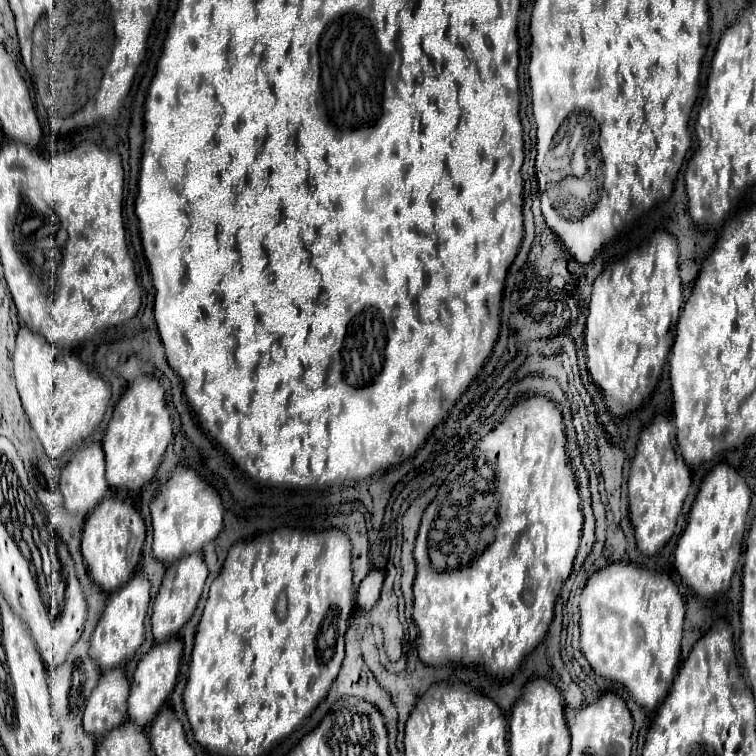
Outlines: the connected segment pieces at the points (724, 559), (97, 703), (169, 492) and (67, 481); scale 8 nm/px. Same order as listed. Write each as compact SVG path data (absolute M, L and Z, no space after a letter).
M718 463L704 479L692 503L688 525L678 539L674 551L674 567L684 583L704 599L722 593L730 587L742 541L746 535L746 517L750 509L750 489L744 477L728 463Z
M120 667L104 671L86 703L84 729L96 735L96 739L100 741L104 733L108 733L112 727L124 721L128 693L130 683Z
M178 465L152 499L150 515L154 535L152 551L156 559L172 563L182 555L202 551L204 543L212 541L220 533L224 507L220 493L208 481L204 481L192 467Z
M88 445L74 451L60 477L60 495L68 513L90 513L106 495L104 451L100 445Z

